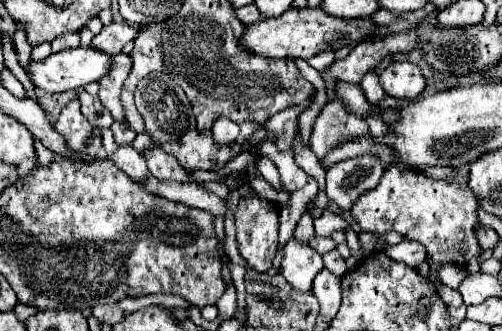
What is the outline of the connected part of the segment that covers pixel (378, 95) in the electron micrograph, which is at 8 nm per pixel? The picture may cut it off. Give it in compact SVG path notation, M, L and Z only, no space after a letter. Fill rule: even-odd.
M371 70L371 72L367 72L365 76L363 76L363 80L361 80L361 86L363 86L363 92L365 92L365 96L371 100L371 102L381 102L387 94L385 94L385 90L381 88L381 84L379 84L379 80L377 80L377 74Z

